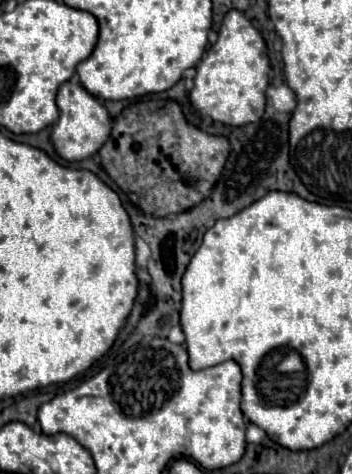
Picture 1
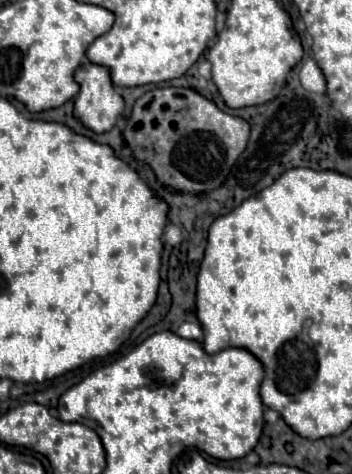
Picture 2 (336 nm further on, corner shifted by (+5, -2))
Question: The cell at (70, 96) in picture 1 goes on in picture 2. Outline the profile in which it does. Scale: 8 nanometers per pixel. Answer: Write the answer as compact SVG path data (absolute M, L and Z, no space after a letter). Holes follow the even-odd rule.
M84 60L74 72L74 80L80 86L74 98L74 116L96 134L112 130L124 110L124 100L114 90L108 68Z

